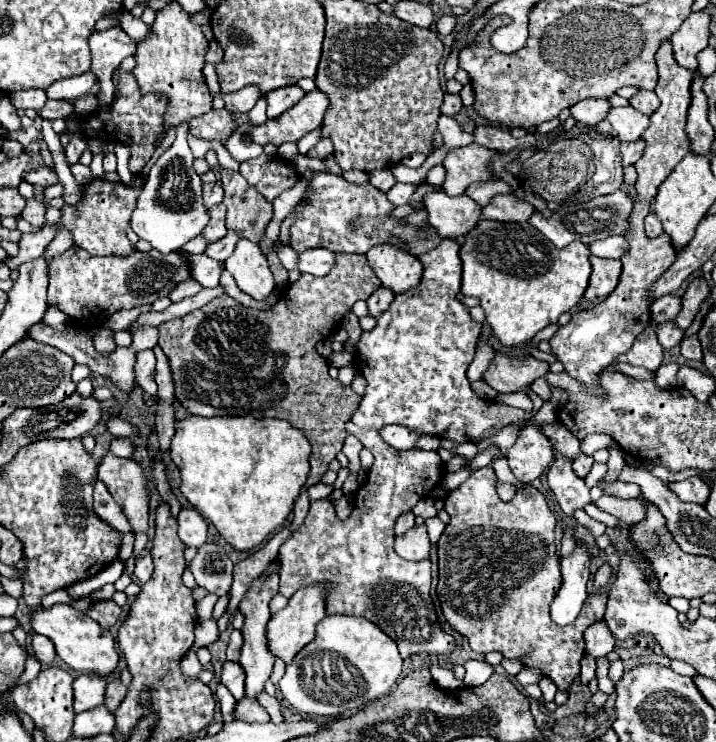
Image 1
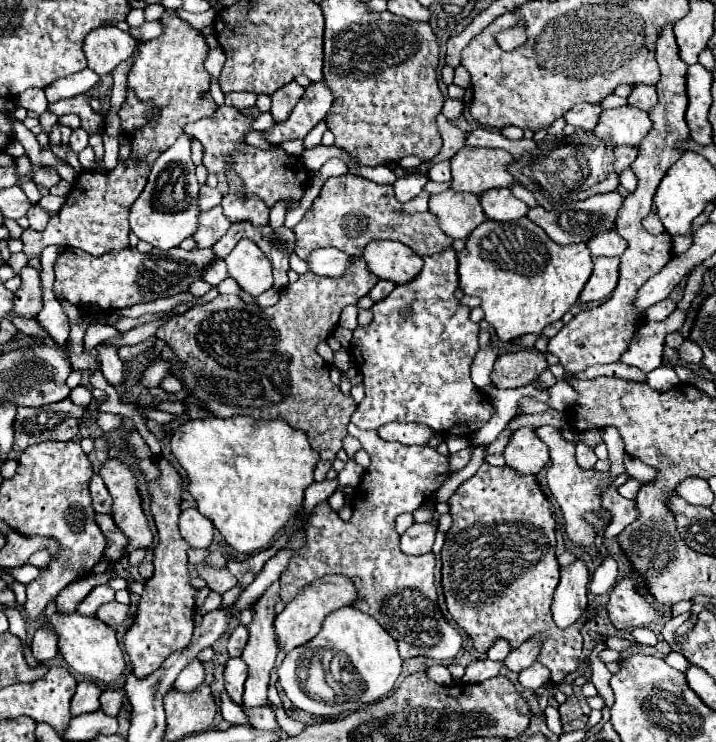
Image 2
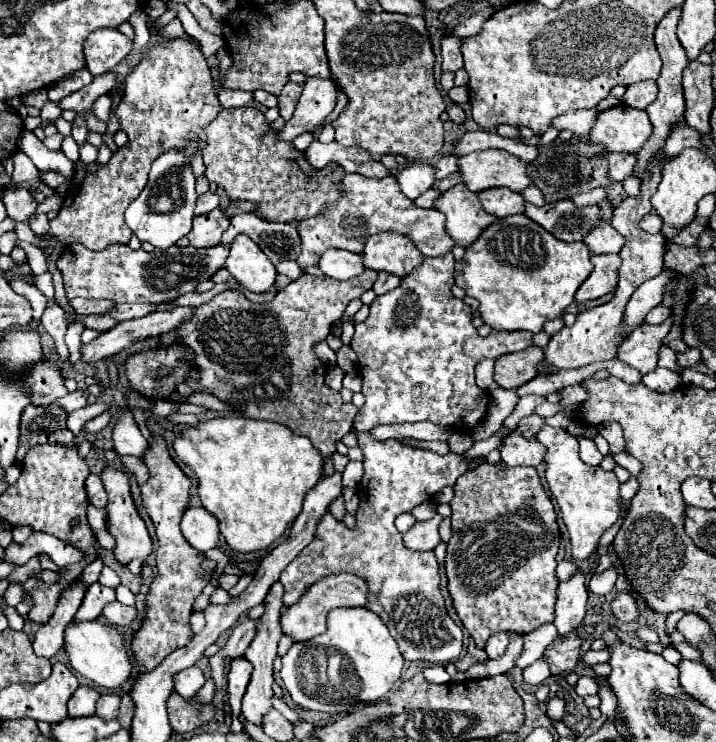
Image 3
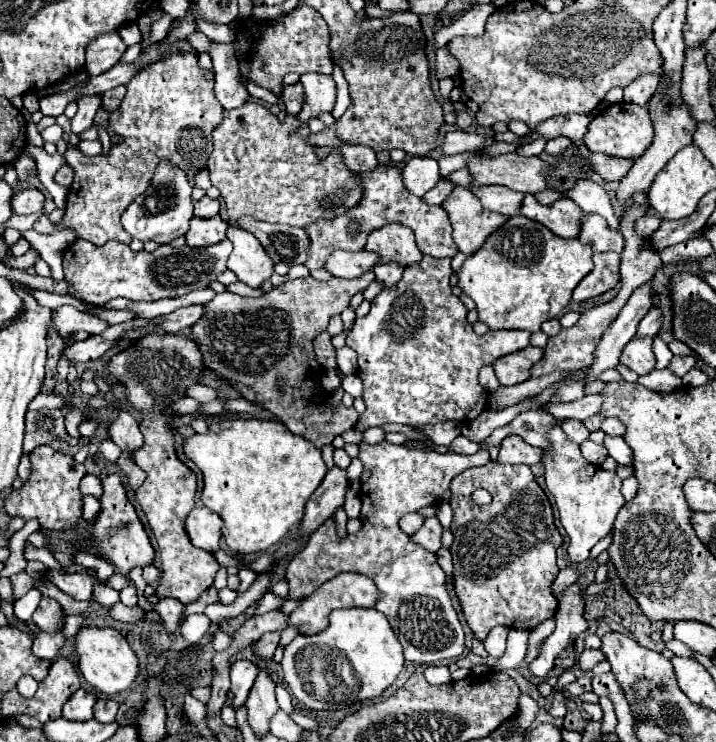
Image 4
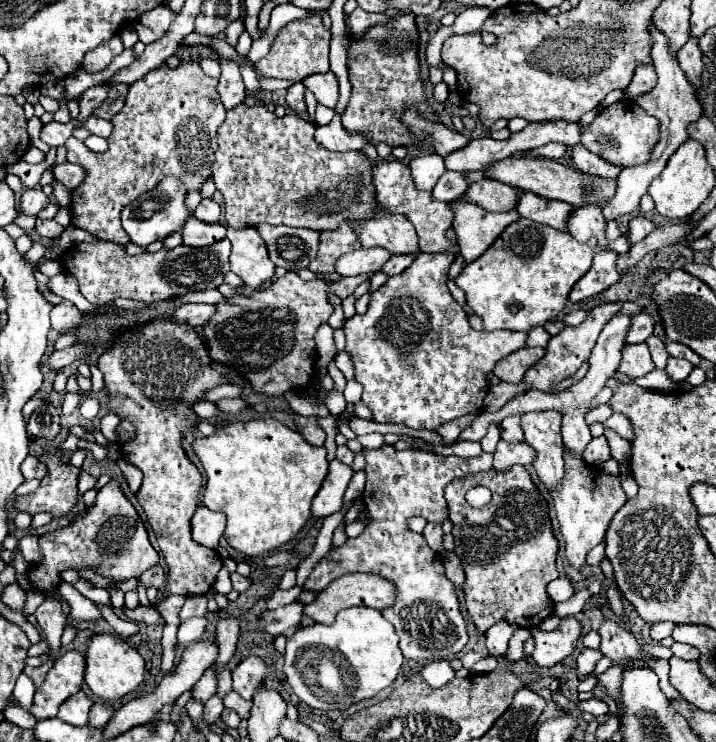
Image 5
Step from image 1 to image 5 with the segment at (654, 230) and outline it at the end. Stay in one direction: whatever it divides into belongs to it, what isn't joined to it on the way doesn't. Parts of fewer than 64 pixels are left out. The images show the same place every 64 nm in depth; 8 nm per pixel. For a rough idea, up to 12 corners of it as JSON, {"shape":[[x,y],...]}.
{"shape":[[634,216],[628,224],[632,244],[644,240],[654,228],[656,222]]}

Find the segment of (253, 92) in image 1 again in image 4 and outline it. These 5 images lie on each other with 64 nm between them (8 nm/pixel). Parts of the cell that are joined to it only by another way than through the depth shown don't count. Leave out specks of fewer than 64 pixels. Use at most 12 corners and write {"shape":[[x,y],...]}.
{"shape":[[202,32],[187,41],[210,52],[214,92],[226,110],[250,94],[240,84],[234,44],[210,44]]}

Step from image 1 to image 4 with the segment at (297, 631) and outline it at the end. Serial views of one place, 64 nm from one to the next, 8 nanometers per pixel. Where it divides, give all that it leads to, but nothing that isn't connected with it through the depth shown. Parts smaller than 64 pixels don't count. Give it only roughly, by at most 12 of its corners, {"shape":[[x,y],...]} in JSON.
{"shape":[[362,574],[324,582],[288,616],[300,634],[326,628],[334,608],[372,608],[378,588]]}

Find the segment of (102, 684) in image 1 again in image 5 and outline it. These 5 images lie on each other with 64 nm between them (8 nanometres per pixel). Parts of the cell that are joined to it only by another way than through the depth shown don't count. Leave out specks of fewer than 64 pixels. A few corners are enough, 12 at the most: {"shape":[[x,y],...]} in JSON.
{"shape":[[82,690],[70,696],[58,718],[72,726],[86,726],[94,704]]}

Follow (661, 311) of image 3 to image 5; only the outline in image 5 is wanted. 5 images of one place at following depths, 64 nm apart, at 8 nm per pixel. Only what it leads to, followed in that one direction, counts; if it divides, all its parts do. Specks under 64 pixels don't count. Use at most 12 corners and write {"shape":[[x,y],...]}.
{"shape":[[632,318],[626,344],[644,342],[654,332],[654,318]]}

